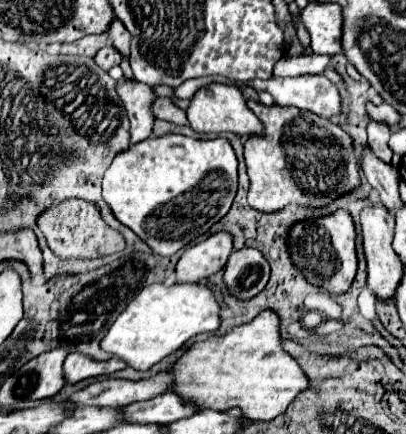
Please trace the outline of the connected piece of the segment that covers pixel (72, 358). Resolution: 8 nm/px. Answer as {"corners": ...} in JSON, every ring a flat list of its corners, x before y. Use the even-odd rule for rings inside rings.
{"corners":[[70,353,64,361,64,379,66,383,78,383,88,377,98,377,98,375,110,375,120,369,124,369,126,363,112,357,108,361,92,361,90,357,84,357,80,353],[88,371,106,371,106,373,88,373]]}

